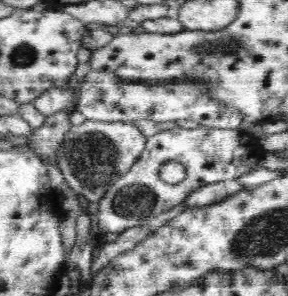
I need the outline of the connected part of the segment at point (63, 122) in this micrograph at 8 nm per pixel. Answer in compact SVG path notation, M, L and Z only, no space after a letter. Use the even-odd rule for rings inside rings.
M76 105L46 117L41 128L32 130L31 140L26 146L34 152L38 152L40 158L54 162L55 147L64 141L66 134L70 131L72 126L70 118L74 110L76 110Z

